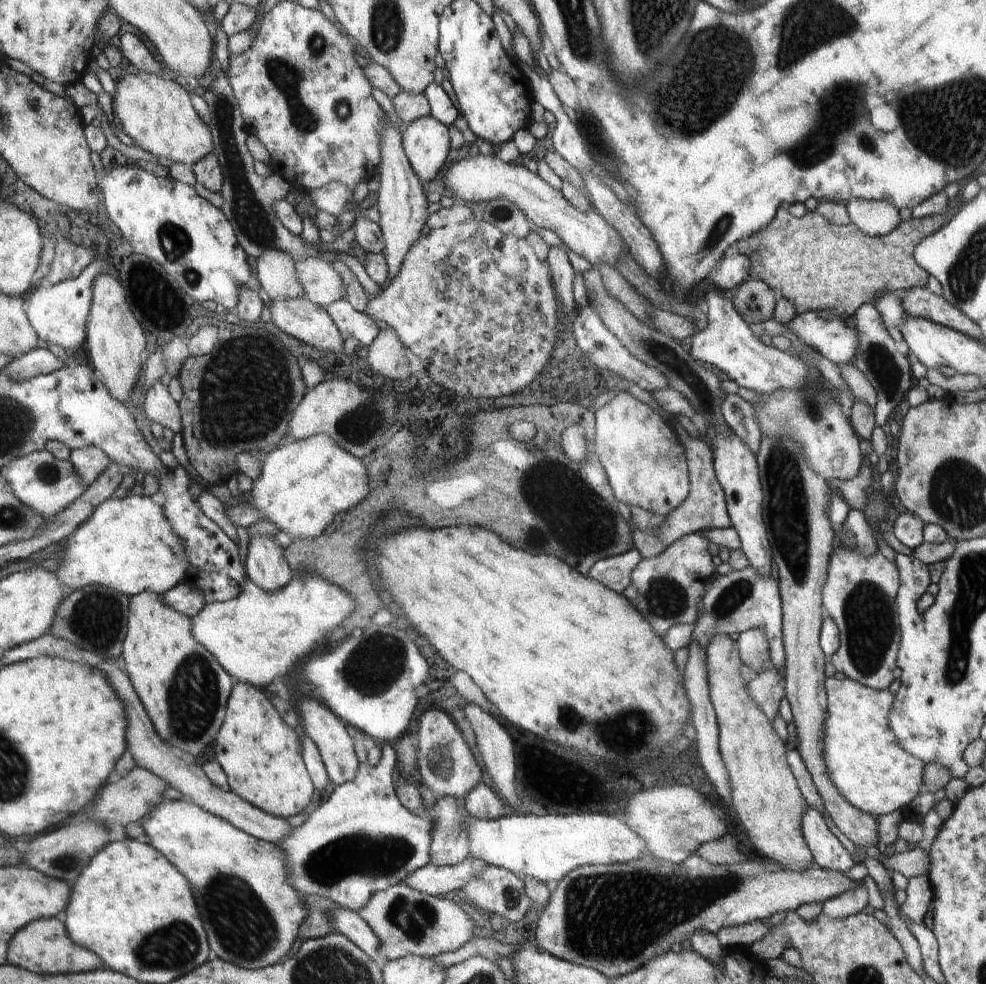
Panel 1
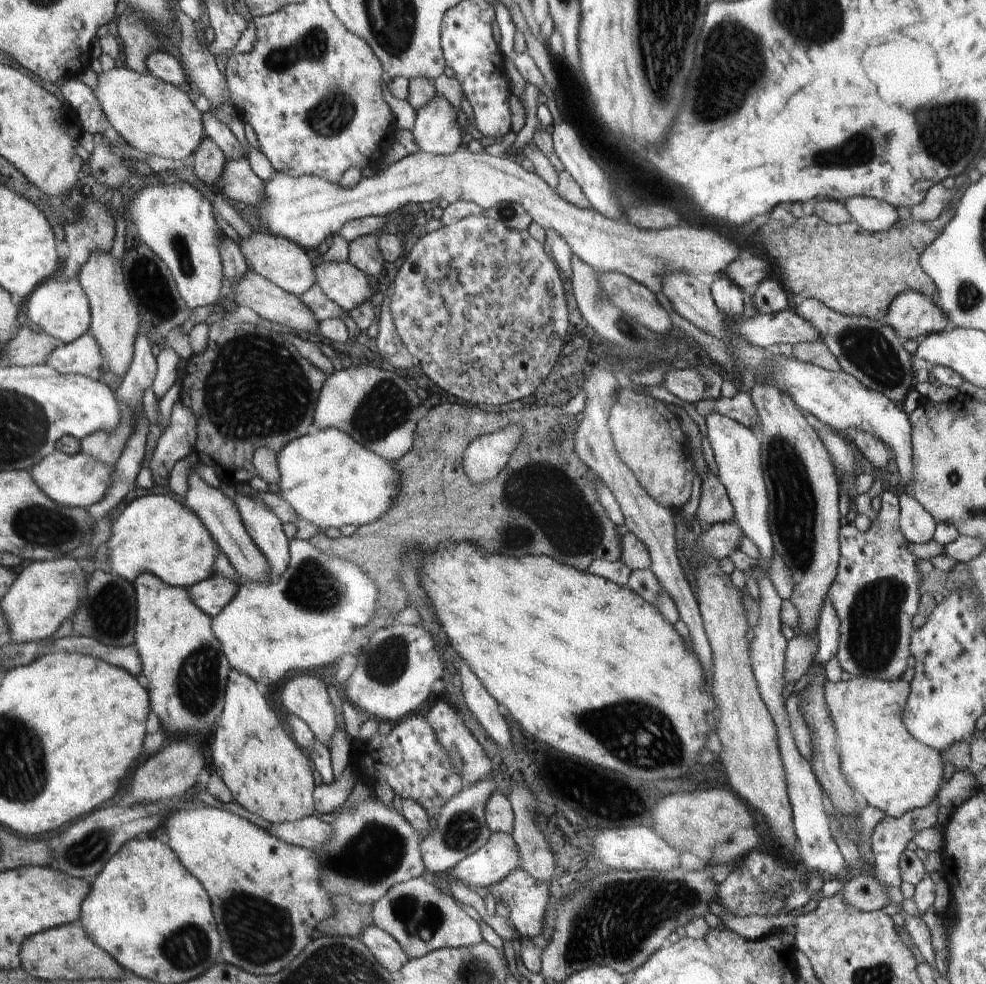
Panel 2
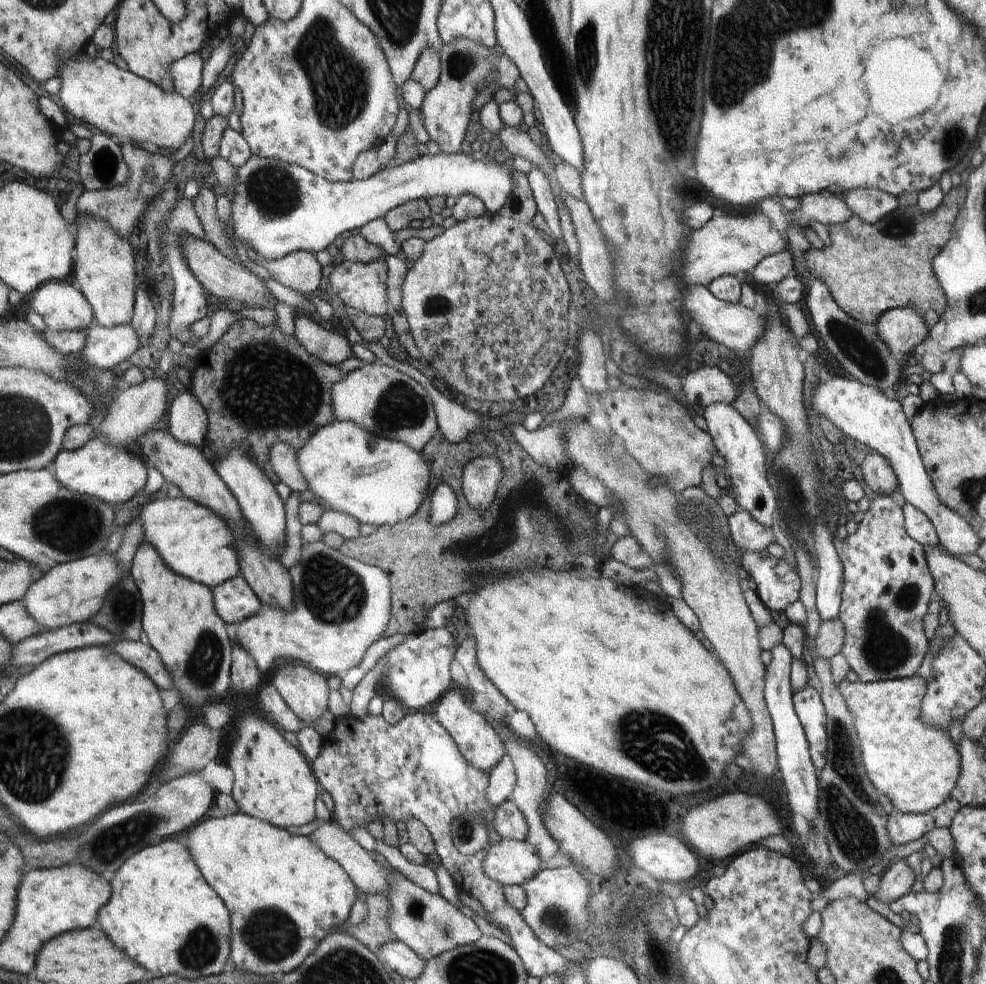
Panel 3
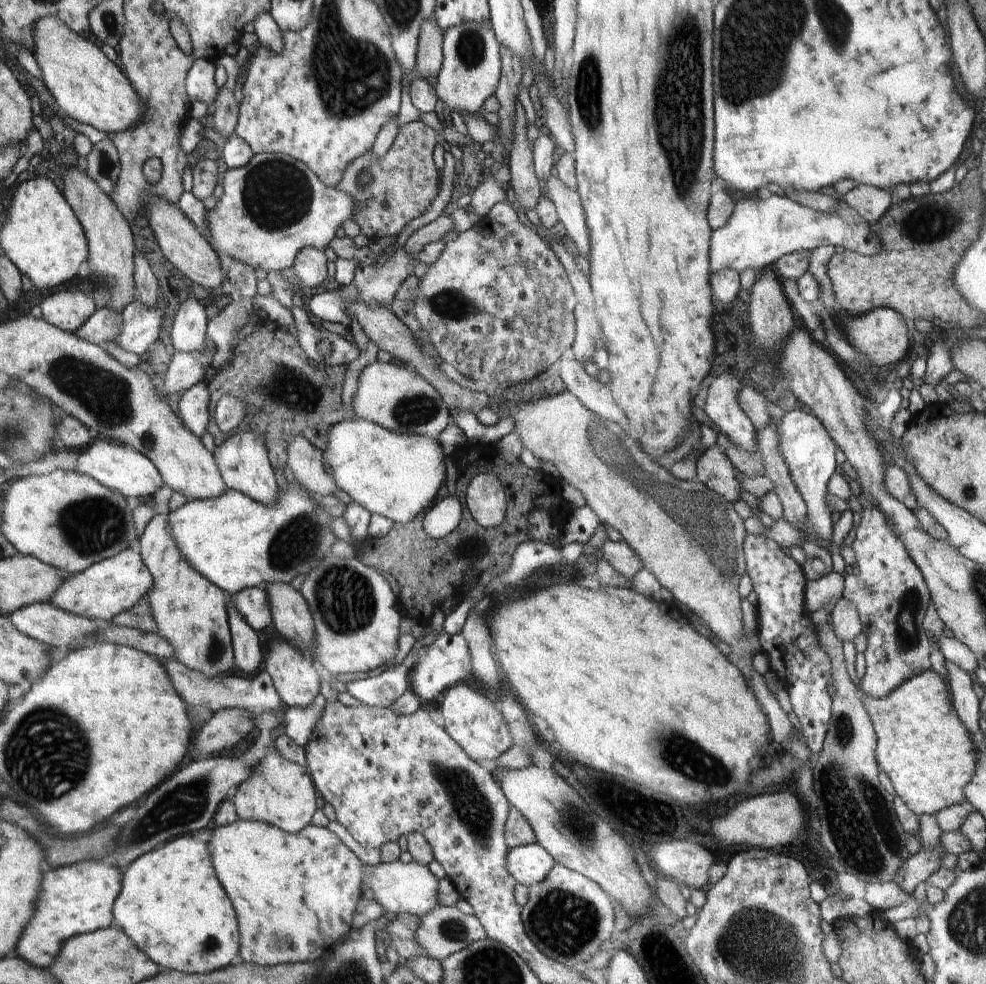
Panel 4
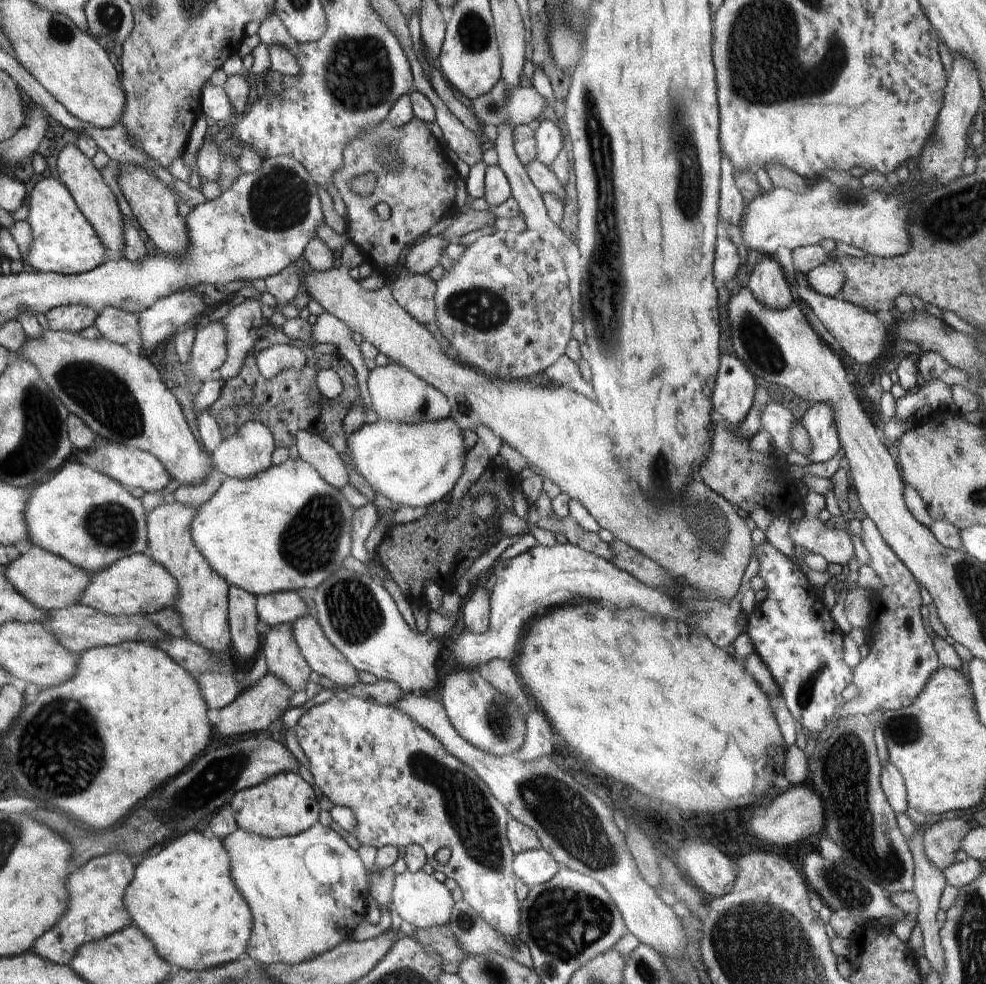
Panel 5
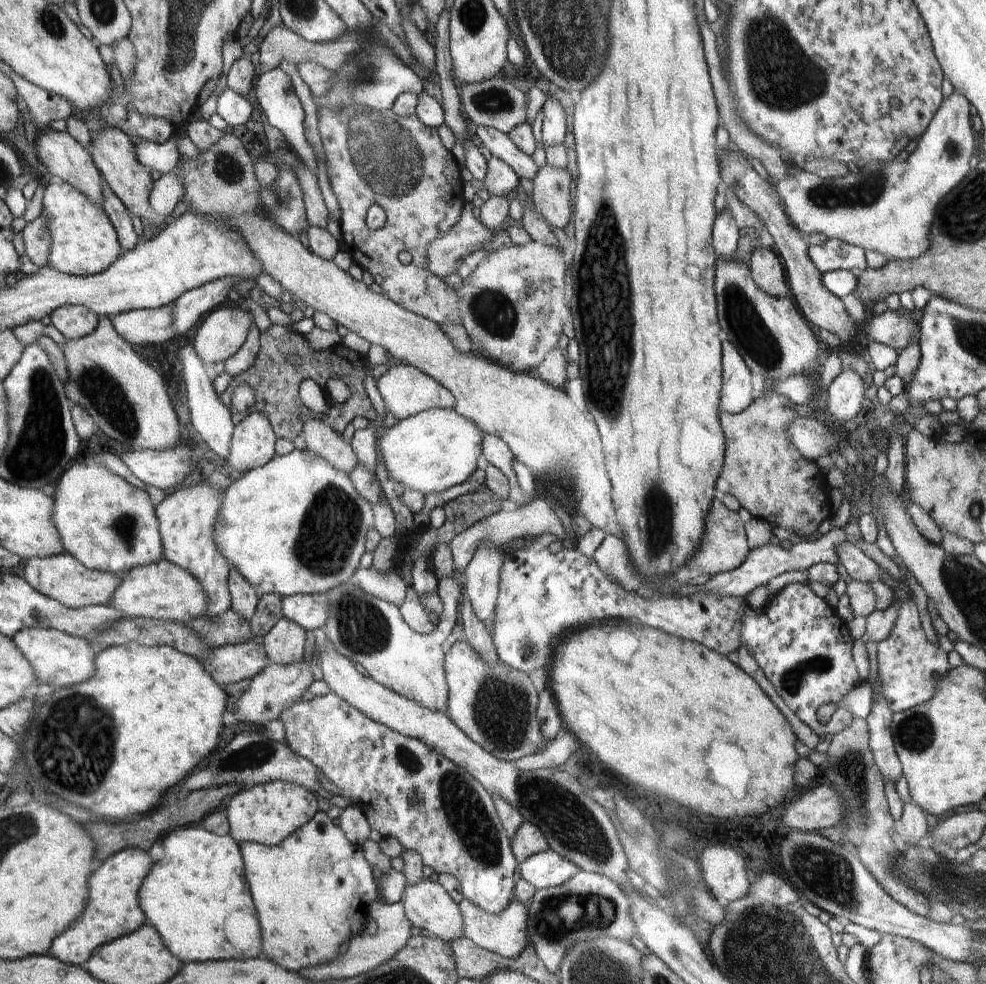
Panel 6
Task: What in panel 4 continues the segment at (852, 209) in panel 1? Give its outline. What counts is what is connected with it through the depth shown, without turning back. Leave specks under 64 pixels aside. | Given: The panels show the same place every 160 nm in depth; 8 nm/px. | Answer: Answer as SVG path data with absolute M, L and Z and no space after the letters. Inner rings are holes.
M858 185L840 196L849 207L866 222L873 224L890 208L891 193L886 189L870 185Z

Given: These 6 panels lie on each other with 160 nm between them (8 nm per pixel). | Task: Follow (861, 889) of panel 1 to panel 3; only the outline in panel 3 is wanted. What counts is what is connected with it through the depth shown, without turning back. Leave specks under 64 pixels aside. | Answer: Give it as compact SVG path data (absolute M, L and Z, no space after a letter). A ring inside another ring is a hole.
M895 859L882 873L879 891L875 899L890 904L908 894L916 882L915 872L906 859Z

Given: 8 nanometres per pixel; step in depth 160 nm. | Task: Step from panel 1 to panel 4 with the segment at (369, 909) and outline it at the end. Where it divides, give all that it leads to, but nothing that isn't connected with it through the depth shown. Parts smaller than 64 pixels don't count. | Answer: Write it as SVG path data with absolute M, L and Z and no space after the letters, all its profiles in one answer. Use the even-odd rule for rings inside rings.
M438 904L428 914L422 915L420 918L420 926L415 934L416 940L426 950L428 957L437 961L464 950L473 942L489 938L476 915L467 915L457 907Z

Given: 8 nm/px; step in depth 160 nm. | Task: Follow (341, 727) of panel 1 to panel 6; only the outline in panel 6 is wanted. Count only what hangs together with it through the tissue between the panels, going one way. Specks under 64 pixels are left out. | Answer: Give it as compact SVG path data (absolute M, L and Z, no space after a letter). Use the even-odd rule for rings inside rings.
M286 617L278 620L263 636L262 645L269 660L279 665L300 662L304 656L306 631Z

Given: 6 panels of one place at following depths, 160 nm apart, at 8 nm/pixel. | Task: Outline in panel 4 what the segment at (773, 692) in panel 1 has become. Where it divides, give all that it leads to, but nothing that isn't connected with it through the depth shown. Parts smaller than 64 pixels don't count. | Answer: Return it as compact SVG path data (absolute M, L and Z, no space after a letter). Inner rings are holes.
M844 597L837 600L831 612L830 624L835 635L843 643L853 641L860 632L863 632L863 624L856 605Z

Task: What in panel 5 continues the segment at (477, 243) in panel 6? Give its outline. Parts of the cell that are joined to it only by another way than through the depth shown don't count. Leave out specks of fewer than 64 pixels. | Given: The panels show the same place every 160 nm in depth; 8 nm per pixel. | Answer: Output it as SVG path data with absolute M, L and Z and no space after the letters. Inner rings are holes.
M442 235L426 236L423 240L412 245L405 254L404 268L412 273L428 275L436 268L443 255L444 249L452 242Z

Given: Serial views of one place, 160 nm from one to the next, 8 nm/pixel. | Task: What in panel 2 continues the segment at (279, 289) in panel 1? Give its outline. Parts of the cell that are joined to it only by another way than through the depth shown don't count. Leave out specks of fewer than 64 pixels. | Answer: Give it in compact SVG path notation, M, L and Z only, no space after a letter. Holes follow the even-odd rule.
M256 229L251 236L242 238L239 249L244 255L248 266L260 273L264 278L273 282L277 287L299 298L315 285L315 261L308 257L302 247L291 240L277 237Z

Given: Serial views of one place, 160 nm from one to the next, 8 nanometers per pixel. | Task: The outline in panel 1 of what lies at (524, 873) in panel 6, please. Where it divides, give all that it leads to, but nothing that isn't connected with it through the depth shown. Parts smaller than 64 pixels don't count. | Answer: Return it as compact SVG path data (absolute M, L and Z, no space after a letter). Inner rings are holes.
M468 855L455 865L439 866L429 862L422 868L408 875L405 882L426 894L441 897L443 894L462 889L463 886L476 879L483 870L490 866L484 859Z

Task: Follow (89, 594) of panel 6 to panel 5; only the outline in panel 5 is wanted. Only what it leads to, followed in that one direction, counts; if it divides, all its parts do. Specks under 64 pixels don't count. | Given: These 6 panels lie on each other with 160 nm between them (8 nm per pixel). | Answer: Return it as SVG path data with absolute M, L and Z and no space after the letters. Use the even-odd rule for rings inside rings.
M32 545L23 550L23 553L14 562L8 566L8 570L2 570L11 585L31 602L31 605L37 606L40 609L51 611L52 609L65 609L74 605L80 605L81 597L84 594L85 588L90 584L90 573L71 565L65 558L59 557L57 554L51 553L39 546Z

